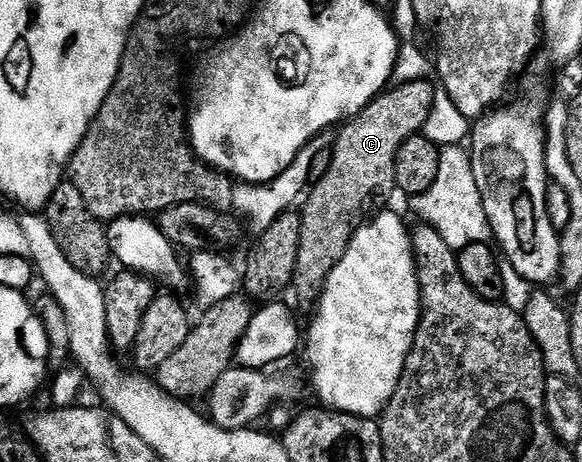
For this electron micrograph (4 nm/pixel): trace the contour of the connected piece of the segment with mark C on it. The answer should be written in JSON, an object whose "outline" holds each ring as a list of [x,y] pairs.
{"outline":[[[423,78],[406,83],[398,82],[379,92],[363,112],[358,113],[341,129],[343,132],[339,134],[338,141],[333,142],[332,166],[329,167],[324,178],[312,184],[306,205],[301,205],[300,208],[302,214],[300,254],[296,258],[292,284],[295,289],[298,287],[298,292],[304,299],[313,301],[321,293],[328,274],[348,250],[350,239],[367,219],[366,211],[373,206],[374,200],[380,199],[385,192],[395,191],[398,151],[410,138],[423,131],[425,124],[432,120],[432,113],[436,108],[434,88],[428,81],[429,79]]]}

